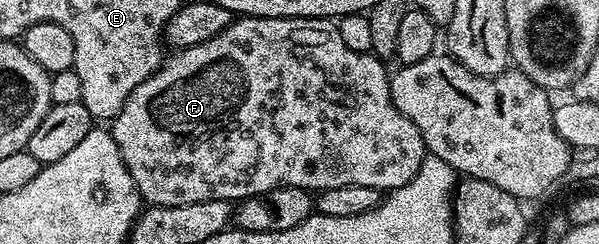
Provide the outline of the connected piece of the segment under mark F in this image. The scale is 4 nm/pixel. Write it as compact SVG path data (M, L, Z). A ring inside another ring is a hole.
M237 17L218 36L206 40L206 44L194 44L194 48L177 50L122 104L122 108L111 119L110 133L117 150L141 199L154 206L181 206L198 204L202 200L226 200L236 204L245 198L270 192L274 188L302 188L319 192L330 188L342 188L342 184L366 184L381 192L402 188L420 171L426 156L424 141L414 124L398 108L390 92L390 70L376 54L359 54L354 48L346 48L338 32L336 22L326 18L250 18Z

